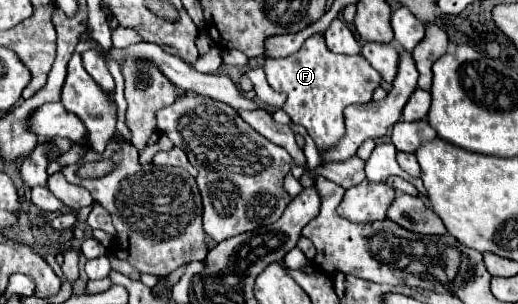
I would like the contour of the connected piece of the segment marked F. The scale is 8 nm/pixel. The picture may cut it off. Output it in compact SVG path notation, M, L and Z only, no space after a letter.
M322 34L310 36L302 48L288 58L266 60L264 72L268 84L276 92L284 92L288 96L282 106L284 112L292 118L292 122L302 124L308 130L308 136L314 140L320 154L334 148L346 134L344 108L350 104L370 102L372 92L382 82L382 76L366 64L364 56L344 56L332 52Z

